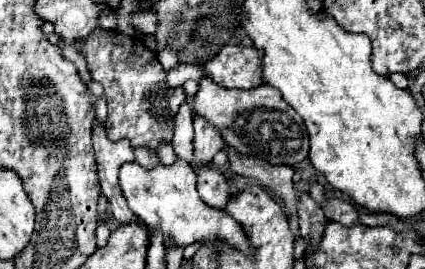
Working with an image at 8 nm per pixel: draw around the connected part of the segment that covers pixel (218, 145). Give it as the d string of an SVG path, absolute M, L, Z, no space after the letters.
M195 117L193 125L195 125L195 141L193 141L195 161L207 165L211 163L213 155L225 147L223 135L219 135L219 129L211 127L211 123L203 121L203 117Z

